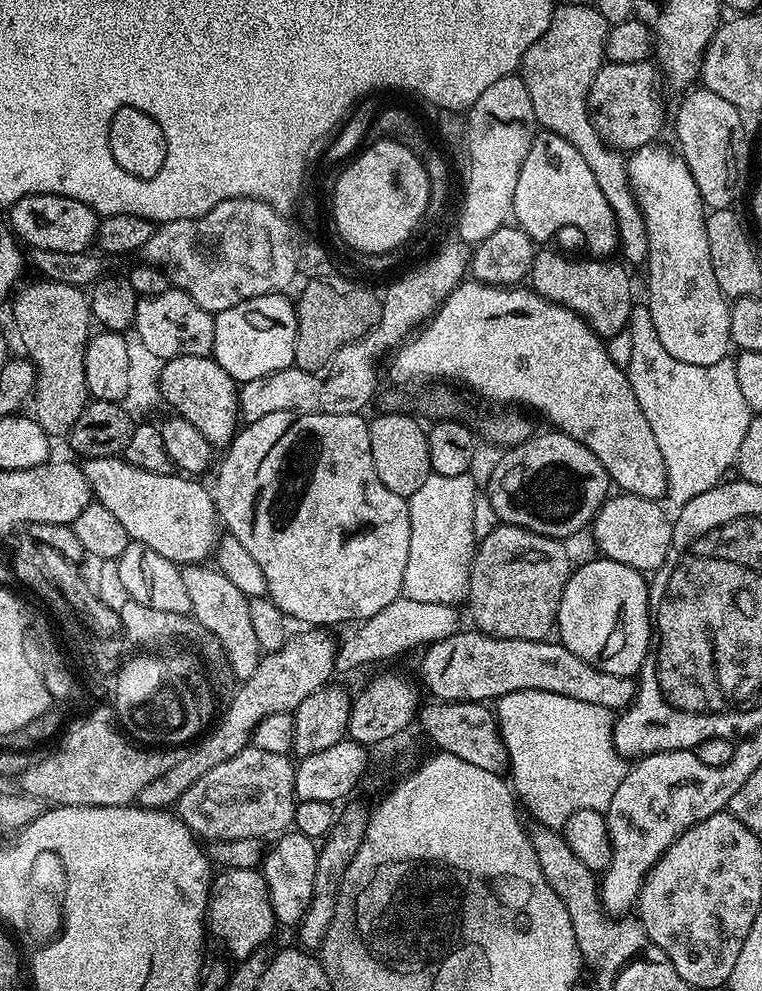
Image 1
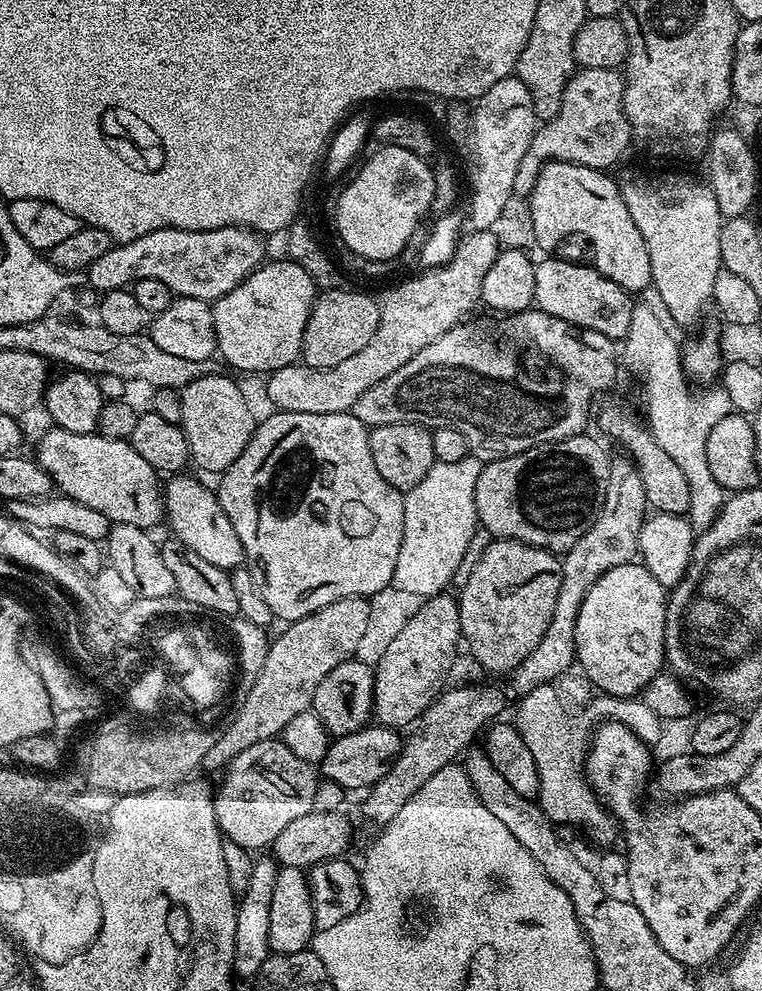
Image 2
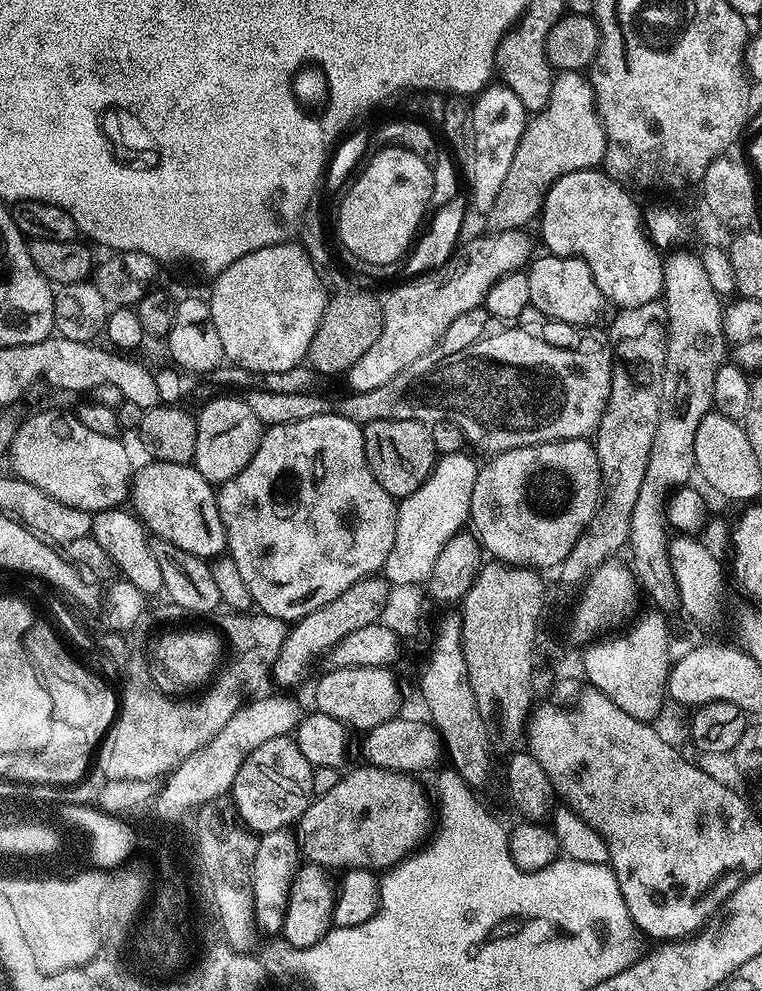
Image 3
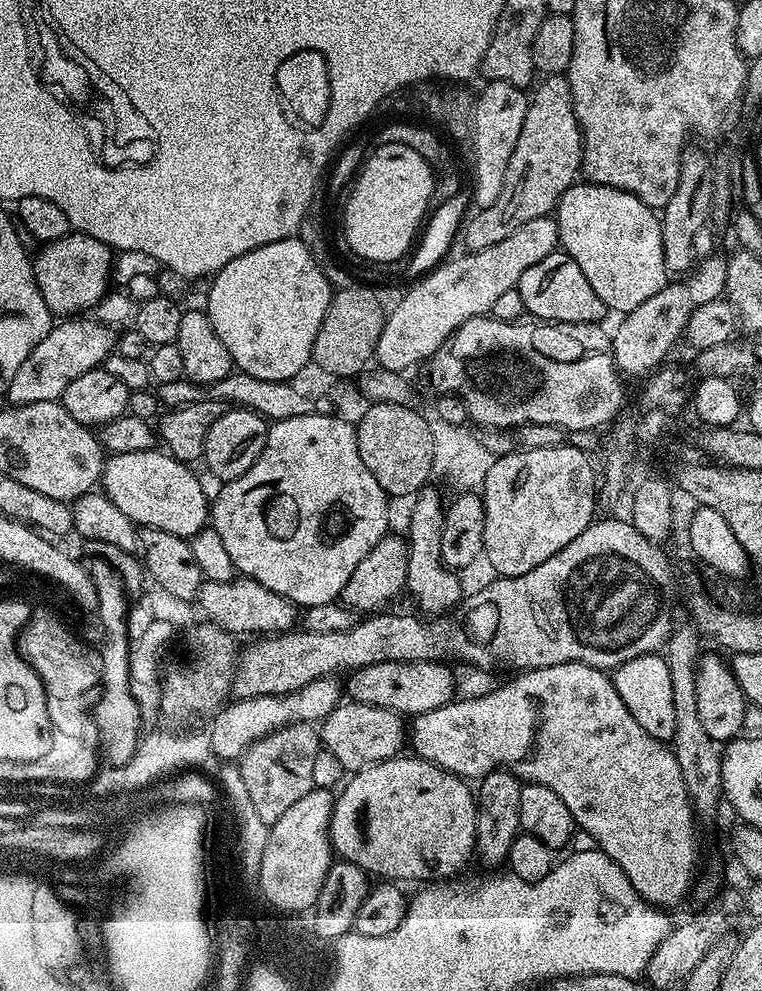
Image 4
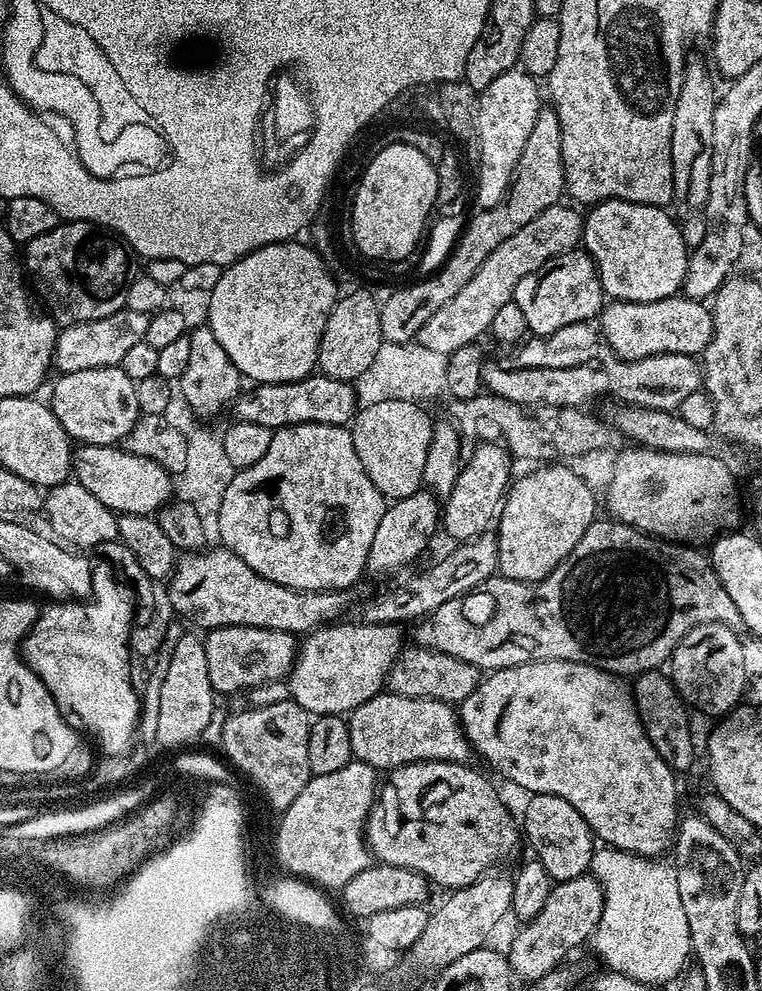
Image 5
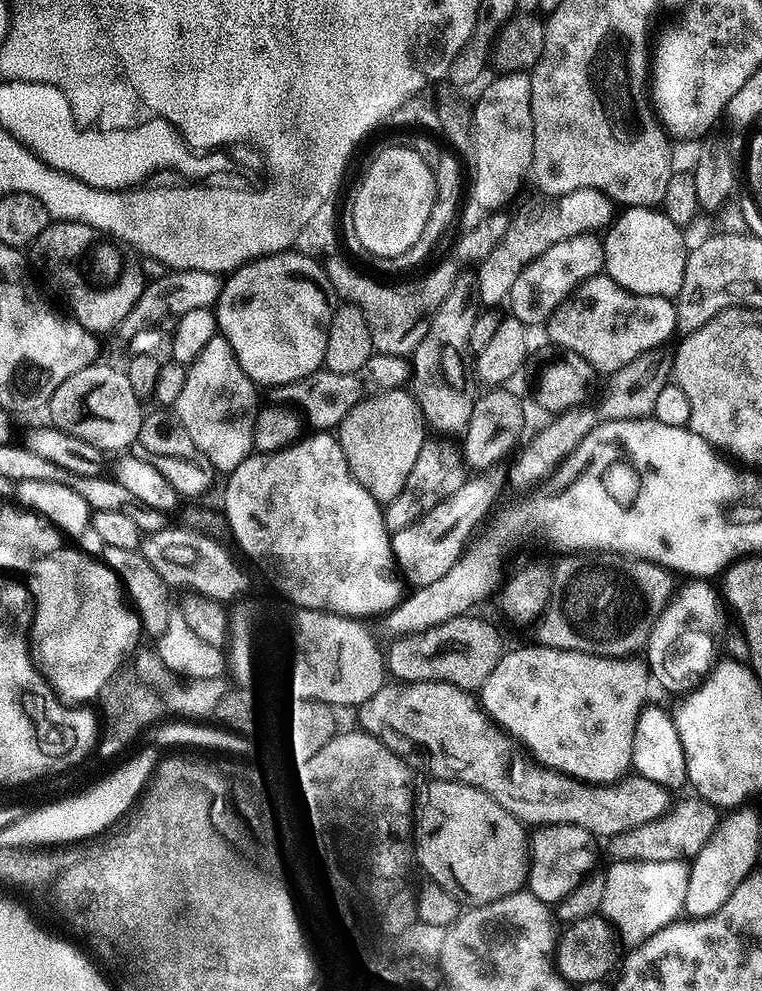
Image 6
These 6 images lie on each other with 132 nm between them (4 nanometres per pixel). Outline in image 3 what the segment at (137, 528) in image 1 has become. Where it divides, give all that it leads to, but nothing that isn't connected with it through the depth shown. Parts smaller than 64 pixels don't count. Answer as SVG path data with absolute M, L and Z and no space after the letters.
M71 411L36 412L22 420L6 460L12 463L11 475L22 482L38 486L42 494L50 494L50 498L58 498L66 506L95 514L119 508L129 499L134 463L122 441L82 426Z

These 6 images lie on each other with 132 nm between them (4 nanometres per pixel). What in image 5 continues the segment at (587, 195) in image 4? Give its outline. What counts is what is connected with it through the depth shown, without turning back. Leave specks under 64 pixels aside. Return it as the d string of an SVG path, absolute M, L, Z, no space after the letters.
M605 200L589 212L592 213L583 217L582 244L596 264L596 275L600 277L605 297L630 302L654 302L681 291L690 249L682 242L680 224L672 221L665 209L649 204L631 204L625 200Z

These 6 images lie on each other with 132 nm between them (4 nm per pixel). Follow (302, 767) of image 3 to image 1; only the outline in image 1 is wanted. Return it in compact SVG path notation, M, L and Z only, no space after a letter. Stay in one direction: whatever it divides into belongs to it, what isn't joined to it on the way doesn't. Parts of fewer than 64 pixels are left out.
M243 748L234 758L202 774L174 805L175 815L204 842L234 838L263 841L283 834L293 827L298 803L294 790L296 764L290 761L288 756L270 754L270 750Z

